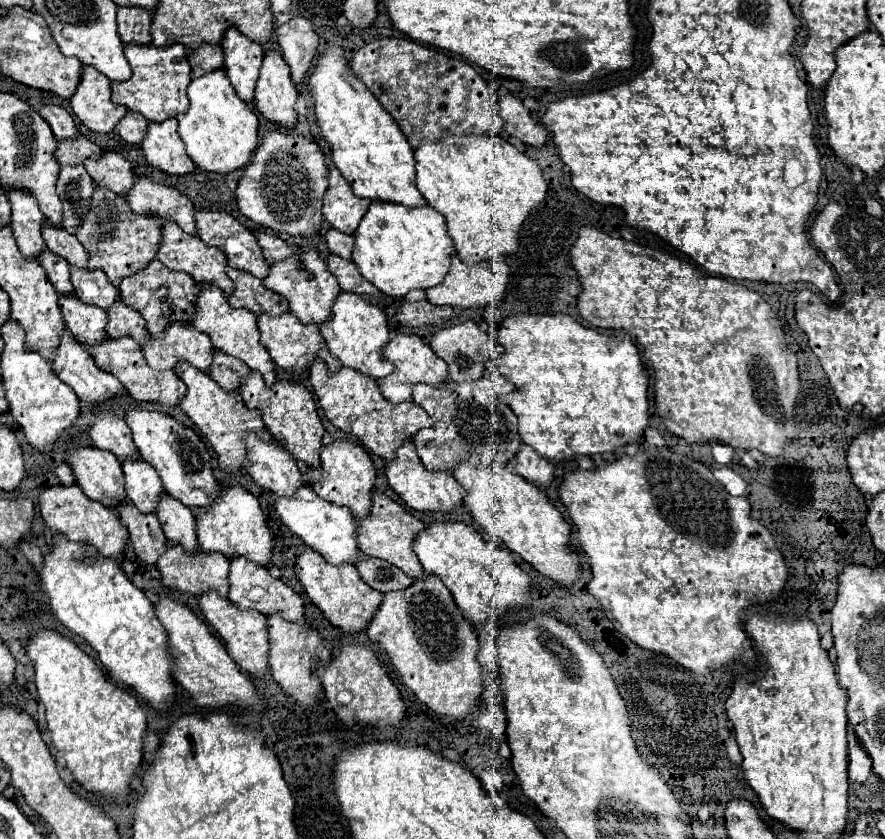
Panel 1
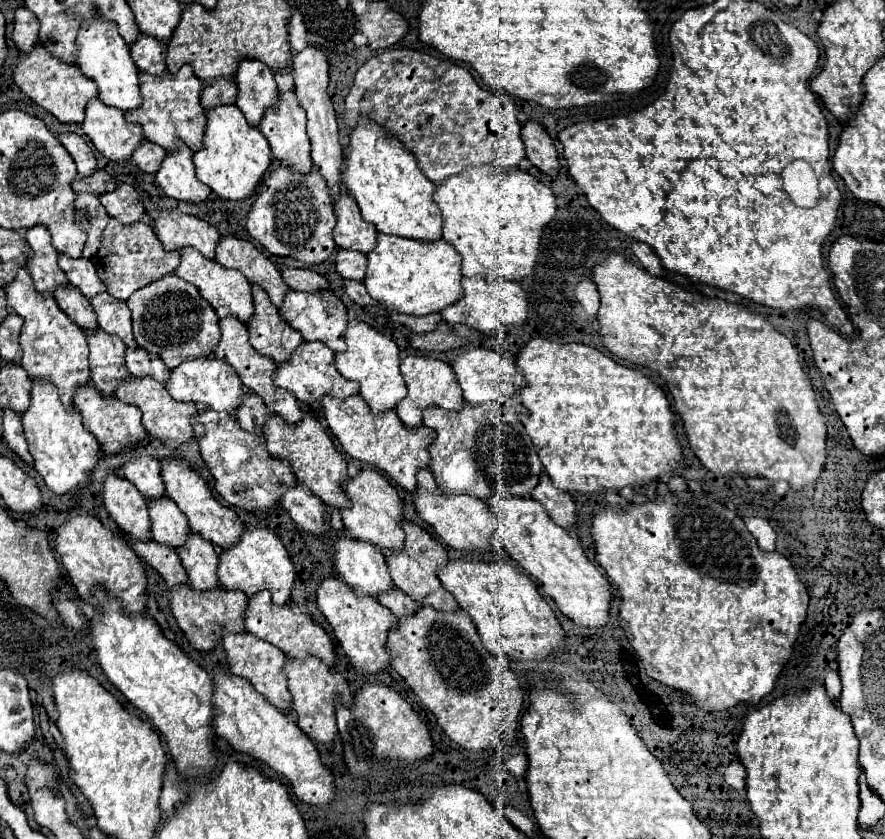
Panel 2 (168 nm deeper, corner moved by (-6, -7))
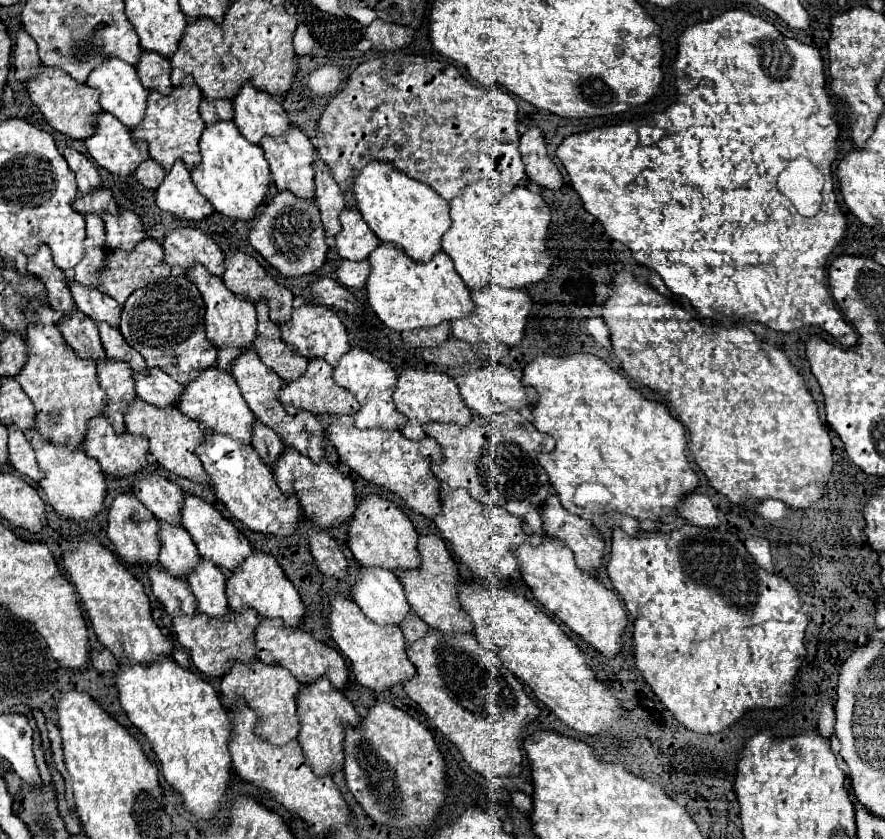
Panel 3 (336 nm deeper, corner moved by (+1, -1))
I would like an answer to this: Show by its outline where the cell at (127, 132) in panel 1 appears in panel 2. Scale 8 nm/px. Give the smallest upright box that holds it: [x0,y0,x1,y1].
[132,141,166,175]

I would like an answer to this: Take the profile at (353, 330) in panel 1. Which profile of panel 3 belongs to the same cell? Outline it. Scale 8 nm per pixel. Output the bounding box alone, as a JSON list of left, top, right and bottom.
[333,345,405,429]

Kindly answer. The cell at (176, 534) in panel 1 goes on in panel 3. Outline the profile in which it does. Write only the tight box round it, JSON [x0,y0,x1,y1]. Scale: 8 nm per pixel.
[187,559,229,617]

